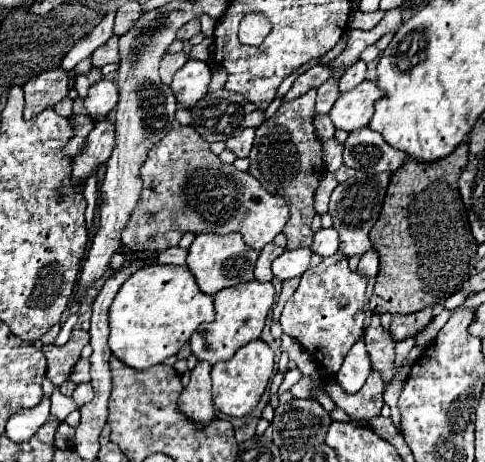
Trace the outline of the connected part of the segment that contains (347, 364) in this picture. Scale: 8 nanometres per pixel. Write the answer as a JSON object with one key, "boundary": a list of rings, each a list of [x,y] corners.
{"boundary":[[[361,339],[347,353],[347,357],[345,357],[343,365],[341,365],[341,371],[337,373],[335,379],[345,389],[345,393],[357,393],[365,385],[365,381],[369,377],[369,371],[371,371],[369,353],[367,353],[365,343]]]}

